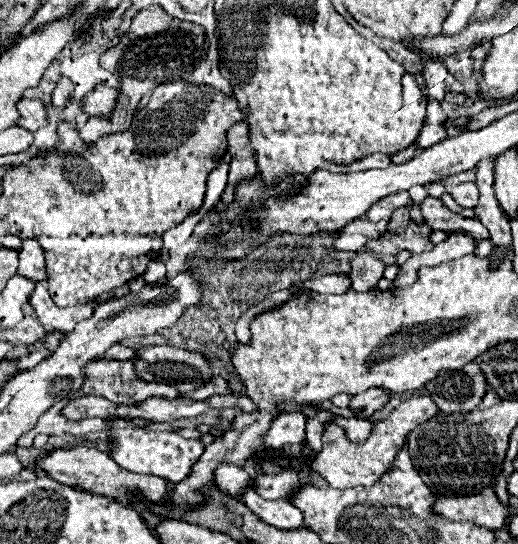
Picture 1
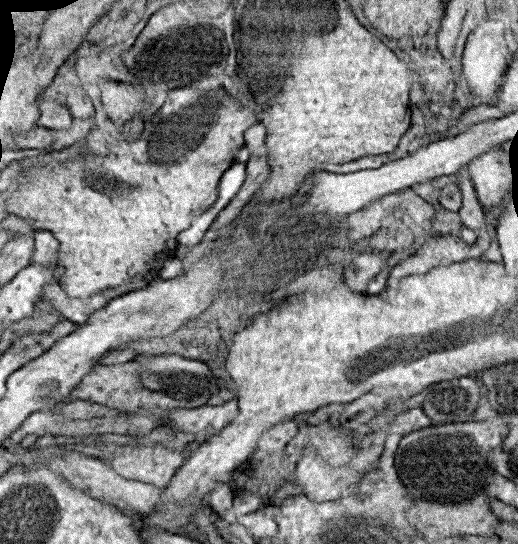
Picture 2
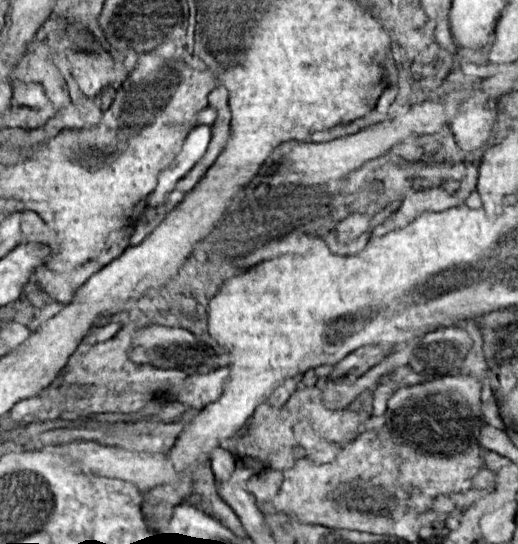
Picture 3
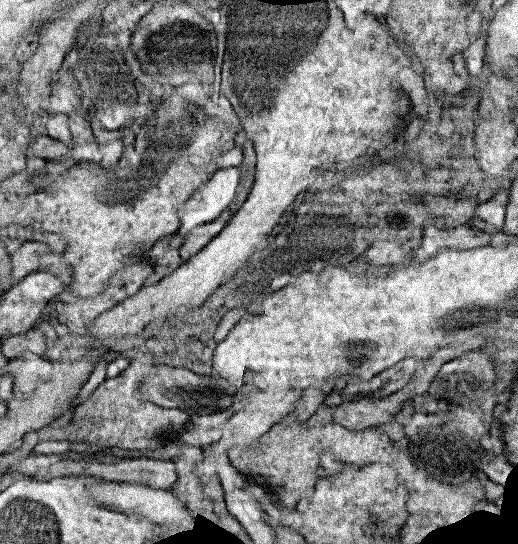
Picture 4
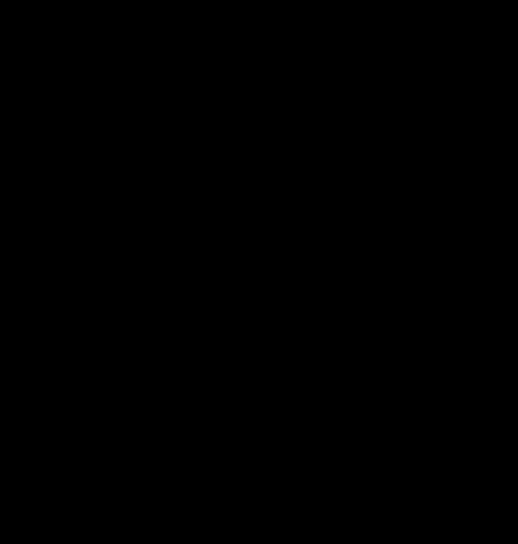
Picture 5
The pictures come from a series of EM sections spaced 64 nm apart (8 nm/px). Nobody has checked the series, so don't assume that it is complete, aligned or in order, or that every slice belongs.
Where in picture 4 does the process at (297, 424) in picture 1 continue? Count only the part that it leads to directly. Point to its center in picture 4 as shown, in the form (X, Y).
(313, 398)

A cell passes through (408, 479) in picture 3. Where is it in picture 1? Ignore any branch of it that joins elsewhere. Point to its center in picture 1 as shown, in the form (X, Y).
(485, 508)

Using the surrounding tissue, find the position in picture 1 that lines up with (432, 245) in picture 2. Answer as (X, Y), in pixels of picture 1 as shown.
(443, 240)

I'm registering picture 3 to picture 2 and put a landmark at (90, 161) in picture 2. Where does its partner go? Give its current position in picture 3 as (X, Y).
(66, 135)

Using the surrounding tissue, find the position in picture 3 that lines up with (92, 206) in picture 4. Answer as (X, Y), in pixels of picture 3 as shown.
(77, 172)

